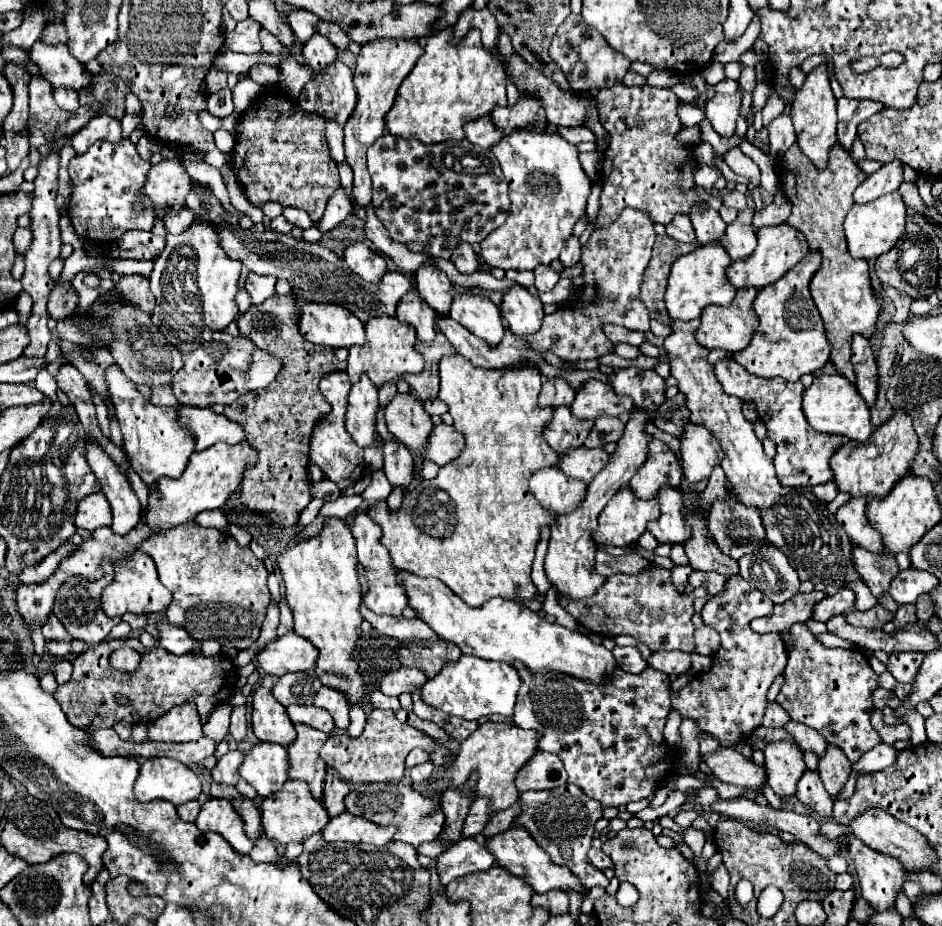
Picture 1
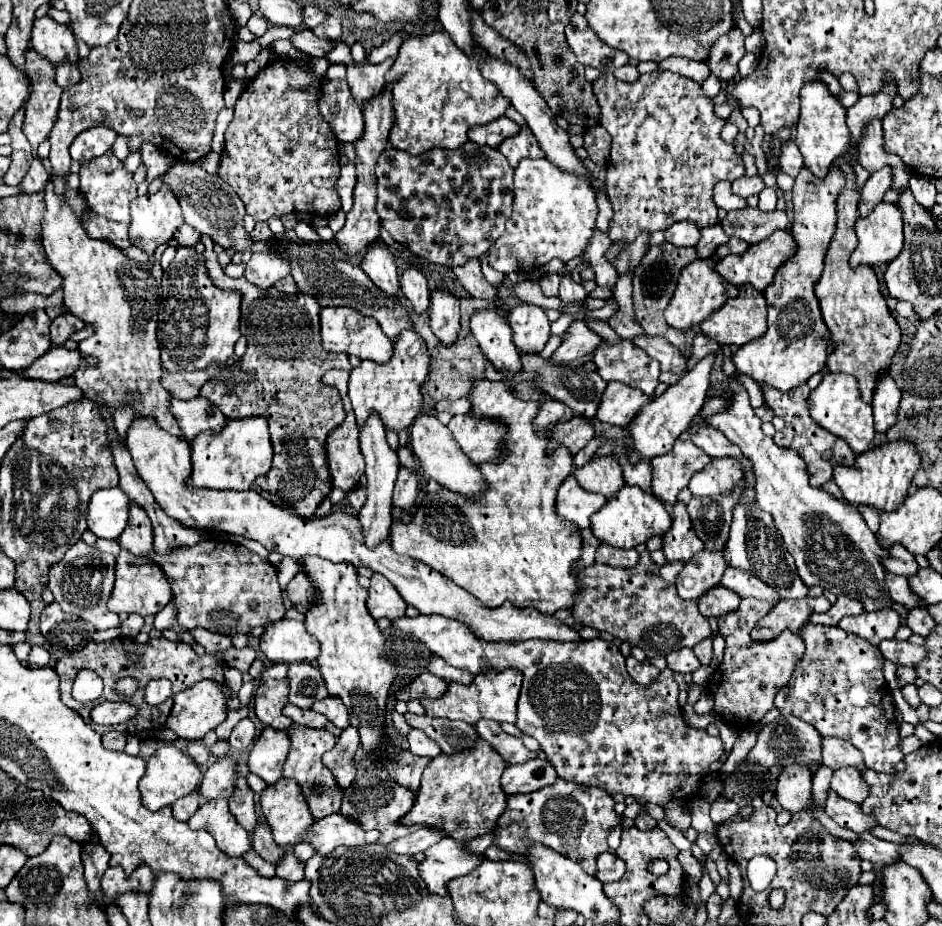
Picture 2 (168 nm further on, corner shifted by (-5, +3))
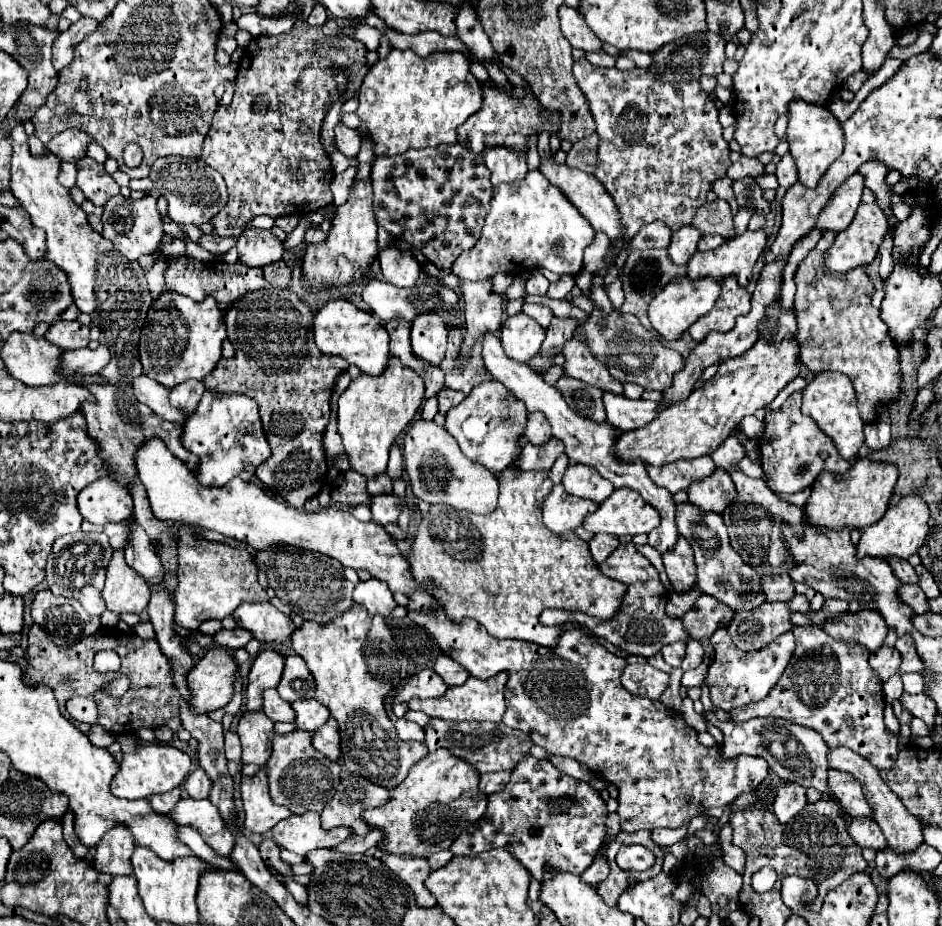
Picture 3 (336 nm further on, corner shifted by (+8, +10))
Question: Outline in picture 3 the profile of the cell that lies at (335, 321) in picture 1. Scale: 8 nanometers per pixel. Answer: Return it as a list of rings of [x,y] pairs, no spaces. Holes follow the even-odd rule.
[[[330,301],[314,317],[314,341],[324,355],[338,355],[366,375],[382,375],[392,357],[390,335],[378,317],[358,309],[350,301]]]

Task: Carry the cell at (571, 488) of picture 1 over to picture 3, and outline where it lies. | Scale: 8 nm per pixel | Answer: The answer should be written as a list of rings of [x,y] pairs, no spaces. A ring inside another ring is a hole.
[[[554,485],[542,509],[544,509],[544,525],[556,535],[564,535],[580,527],[582,519],[598,509],[598,503],[586,501],[584,497],[568,495],[562,489],[562,485]]]

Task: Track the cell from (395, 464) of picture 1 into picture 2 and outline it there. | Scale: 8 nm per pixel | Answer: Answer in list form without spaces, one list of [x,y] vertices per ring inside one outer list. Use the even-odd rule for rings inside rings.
[[[401,466],[399,476],[395,482],[395,492],[393,492],[393,506],[399,508],[411,508],[417,498],[417,476],[411,468]]]

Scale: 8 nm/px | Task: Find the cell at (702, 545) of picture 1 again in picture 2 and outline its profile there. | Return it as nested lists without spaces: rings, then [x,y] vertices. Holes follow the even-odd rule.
[[[727,566],[725,568],[725,572],[721,576],[721,584],[731,588],[733,592],[737,592],[741,596],[753,596],[753,598],[761,598],[761,600],[775,600],[775,602],[779,602],[777,592],[773,592],[767,584],[763,584],[751,572],[739,570],[735,566]]]

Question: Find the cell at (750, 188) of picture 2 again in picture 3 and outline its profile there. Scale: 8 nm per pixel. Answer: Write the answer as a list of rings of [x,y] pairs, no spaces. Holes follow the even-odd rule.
[[[740,157],[736,163],[732,163],[730,165],[730,169],[728,169],[728,177],[730,179],[738,179],[738,177],[758,177],[758,175],[762,175],[764,173],[764,163],[762,161],[758,161],[756,157]]]

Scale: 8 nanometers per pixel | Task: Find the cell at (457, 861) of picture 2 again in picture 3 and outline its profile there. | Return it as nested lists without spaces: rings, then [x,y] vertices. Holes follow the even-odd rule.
[[[382,855],[382,865],[396,873],[404,885],[408,885],[416,897],[418,907],[434,907],[434,895],[424,887],[424,881],[430,873],[428,861],[420,857],[394,857],[394,855]]]

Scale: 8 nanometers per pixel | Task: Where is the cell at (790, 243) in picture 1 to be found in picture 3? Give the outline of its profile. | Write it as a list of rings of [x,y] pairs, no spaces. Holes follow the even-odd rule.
[[[746,231],[738,237],[726,239],[718,249],[696,251],[686,265],[688,277],[724,279],[728,275],[736,275],[738,283],[746,287],[752,279],[754,263],[764,249],[766,249],[766,233]]]

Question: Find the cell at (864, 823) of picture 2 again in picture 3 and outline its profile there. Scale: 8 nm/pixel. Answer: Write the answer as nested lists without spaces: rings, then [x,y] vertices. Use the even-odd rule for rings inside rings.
[[[846,817],[846,821],[848,821],[850,835],[854,837],[854,841],[860,847],[868,847],[868,849],[874,849],[874,851],[886,849],[886,837],[878,829],[876,821],[854,821],[852,817]]]

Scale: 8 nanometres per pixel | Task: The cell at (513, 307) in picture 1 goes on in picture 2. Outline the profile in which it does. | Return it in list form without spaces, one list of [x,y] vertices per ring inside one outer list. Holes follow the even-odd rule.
[[[519,302],[507,316],[519,352],[541,352],[549,340],[549,320],[541,306]]]

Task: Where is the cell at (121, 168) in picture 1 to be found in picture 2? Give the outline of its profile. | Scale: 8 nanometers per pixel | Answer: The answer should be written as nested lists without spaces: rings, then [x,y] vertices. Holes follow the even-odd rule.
[[[111,150],[105,152],[103,156],[81,162],[79,176],[81,176],[81,192],[87,200],[89,210],[113,222],[123,222],[123,224],[131,222],[129,206],[137,198],[137,182],[133,180],[133,174],[125,168],[125,164]]]

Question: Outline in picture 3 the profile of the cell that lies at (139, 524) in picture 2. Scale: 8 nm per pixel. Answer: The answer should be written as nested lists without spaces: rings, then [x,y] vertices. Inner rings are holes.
[[[134,523],[134,541],[130,541],[130,545],[126,545],[124,551],[126,563],[148,583],[150,591],[156,591],[164,579],[164,567],[154,547],[150,545],[146,531],[138,523]]]

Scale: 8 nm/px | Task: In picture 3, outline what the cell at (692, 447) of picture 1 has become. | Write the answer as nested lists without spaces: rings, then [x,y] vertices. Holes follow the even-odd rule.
[[[720,467],[714,471],[714,477],[698,481],[688,489],[688,499],[692,505],[696,505],[702,511],[714,511],[720,515],[734,501],[734,497],[736,487],[730,475]]]

